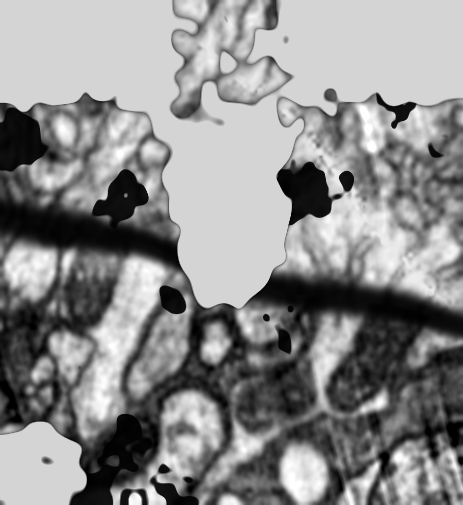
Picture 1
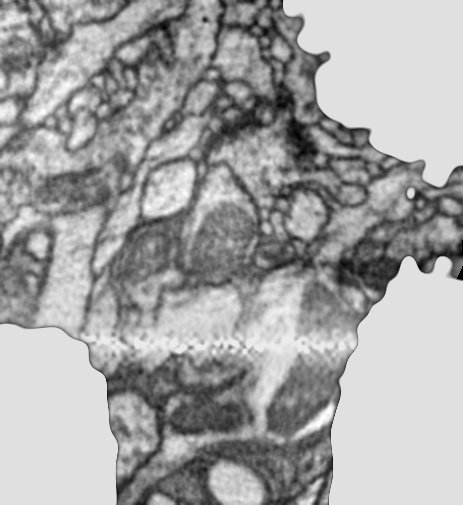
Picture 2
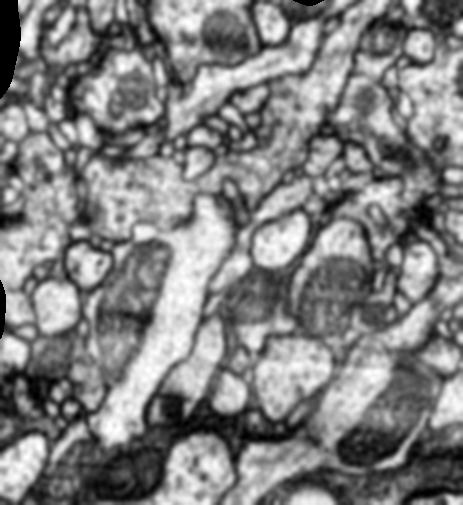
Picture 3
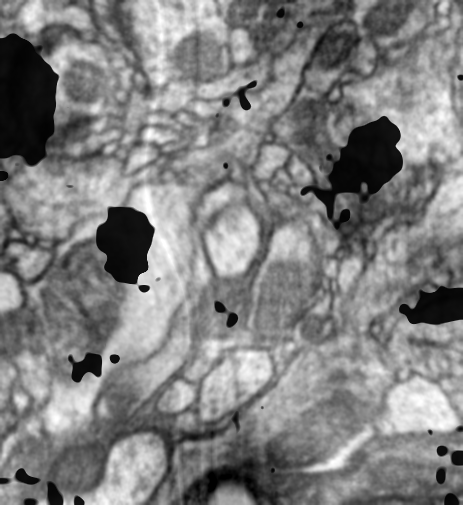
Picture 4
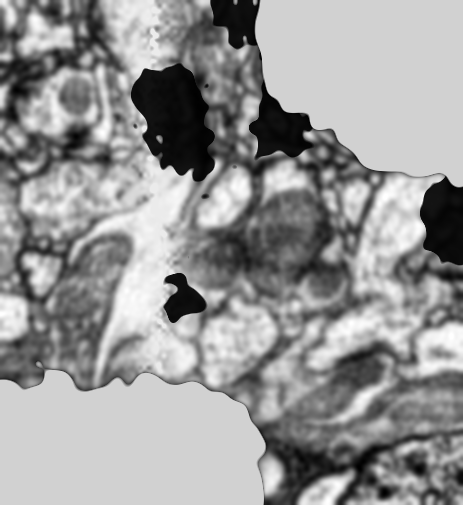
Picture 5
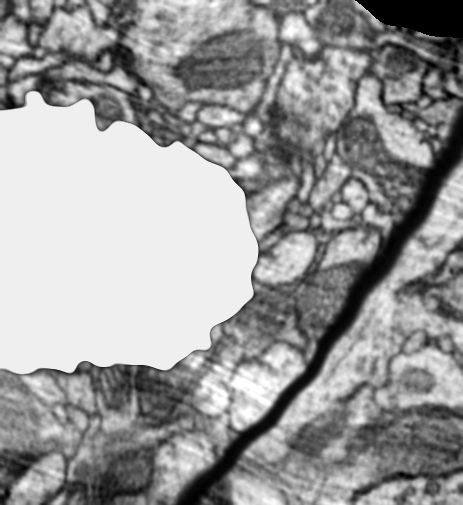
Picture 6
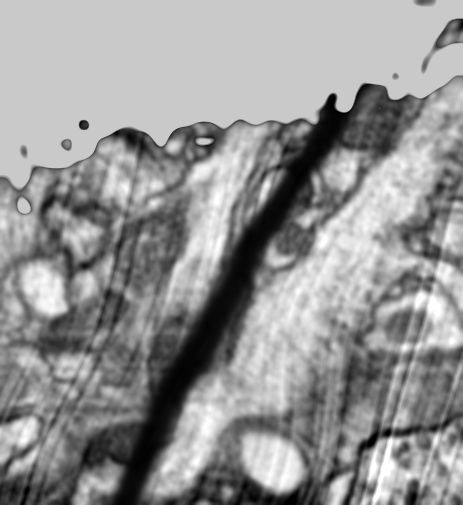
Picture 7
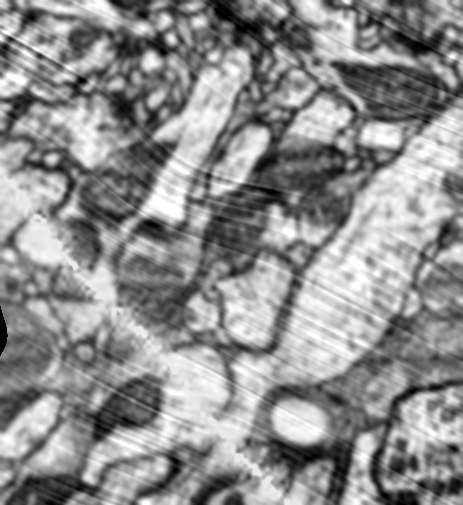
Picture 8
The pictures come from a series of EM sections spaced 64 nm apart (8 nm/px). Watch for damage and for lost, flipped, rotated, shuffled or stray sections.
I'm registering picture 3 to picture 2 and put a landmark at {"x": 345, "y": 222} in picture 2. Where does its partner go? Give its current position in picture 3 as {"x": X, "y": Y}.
{"x": 450, "y": 283}

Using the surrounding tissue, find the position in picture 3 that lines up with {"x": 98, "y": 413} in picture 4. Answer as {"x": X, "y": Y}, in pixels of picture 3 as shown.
{"x": 152, "y": 415}

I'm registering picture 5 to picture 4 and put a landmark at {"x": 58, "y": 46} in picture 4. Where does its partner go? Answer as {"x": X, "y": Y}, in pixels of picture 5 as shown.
{"x": 54, "y": 71}

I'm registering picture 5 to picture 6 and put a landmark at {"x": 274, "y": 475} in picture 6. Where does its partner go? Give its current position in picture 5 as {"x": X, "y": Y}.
{"x": 279, "y": 437}

